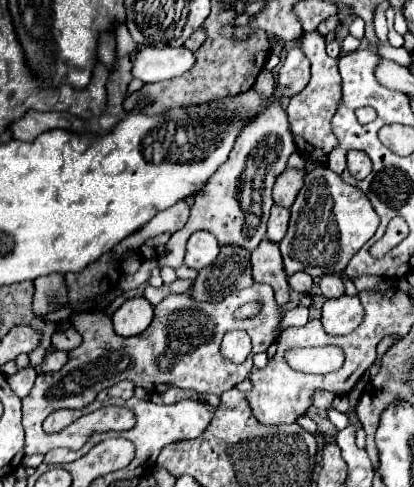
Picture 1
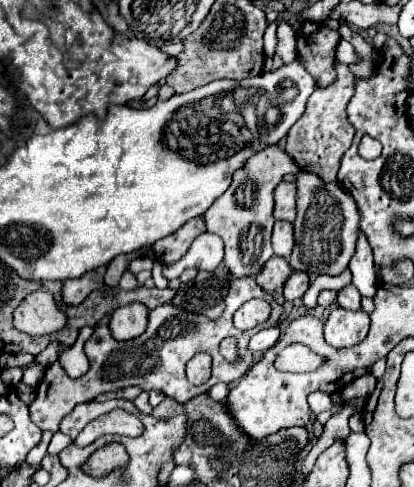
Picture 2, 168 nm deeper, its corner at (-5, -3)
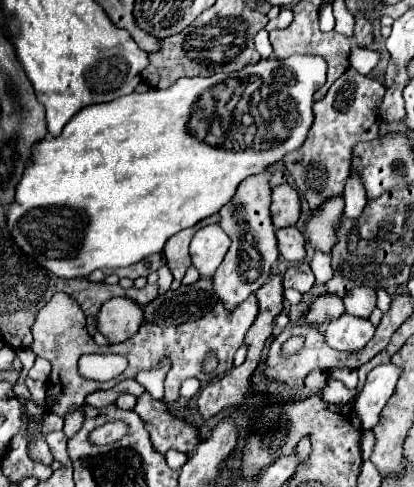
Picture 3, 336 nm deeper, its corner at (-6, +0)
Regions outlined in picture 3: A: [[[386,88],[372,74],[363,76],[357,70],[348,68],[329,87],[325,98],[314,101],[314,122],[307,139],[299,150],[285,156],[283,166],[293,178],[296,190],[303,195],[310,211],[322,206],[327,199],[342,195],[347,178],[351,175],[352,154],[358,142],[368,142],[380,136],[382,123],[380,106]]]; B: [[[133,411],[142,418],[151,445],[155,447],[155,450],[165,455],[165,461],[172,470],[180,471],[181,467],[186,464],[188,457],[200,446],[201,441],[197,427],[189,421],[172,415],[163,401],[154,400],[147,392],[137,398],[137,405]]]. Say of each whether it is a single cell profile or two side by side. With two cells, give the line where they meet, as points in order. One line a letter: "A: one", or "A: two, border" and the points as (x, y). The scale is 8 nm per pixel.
A: one
B: two, border (165, 455), (173, 448), (183, 451), (188, 456)

